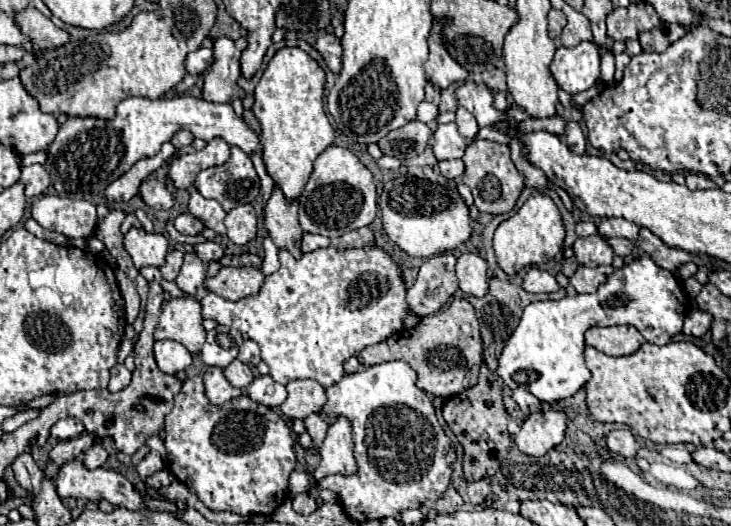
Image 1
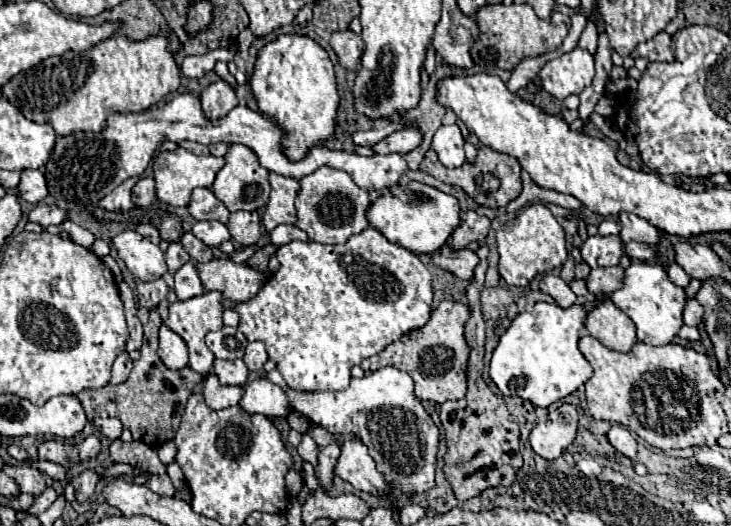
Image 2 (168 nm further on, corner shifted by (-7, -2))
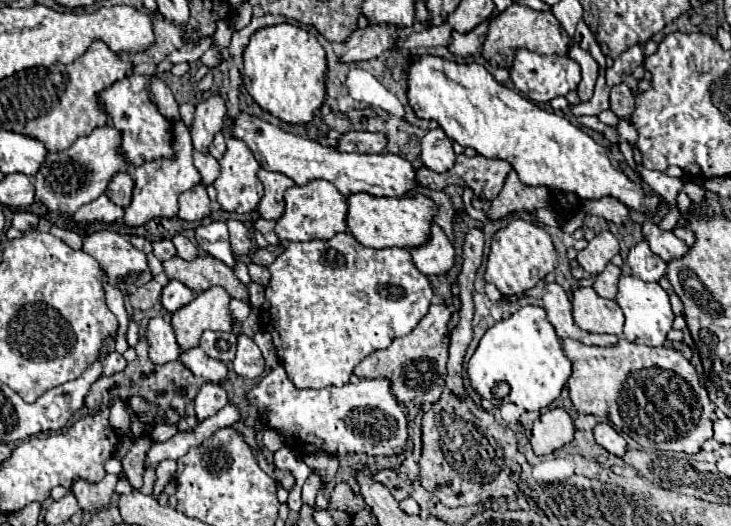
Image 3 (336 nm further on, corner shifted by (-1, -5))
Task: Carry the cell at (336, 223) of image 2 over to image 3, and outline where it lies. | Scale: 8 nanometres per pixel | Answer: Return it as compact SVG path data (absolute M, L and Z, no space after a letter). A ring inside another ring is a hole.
M311 180L305 186L289 188L285 192L285 204L285 214L275 224L275 232L281 240L331 240L335 234L347 230L347 198L327 180Z

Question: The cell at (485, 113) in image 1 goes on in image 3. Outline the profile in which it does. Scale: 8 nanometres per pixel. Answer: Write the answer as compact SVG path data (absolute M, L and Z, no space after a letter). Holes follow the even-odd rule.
M435 56L415 58L409 68L409 104L419 118L437 120L445 134L461 146L471 146L485 158L509 162L525 186L547 186L551 190L561 190L567 194L571 192L581 200L601 200L601 196L613 196L635 212L659 212L661 198L657 194L649 194L641 184L629 180L621 170L615 170L607 158L607 150L601 144L597 144L581 128L573 126L567 118L541 110L527 96L499 84L481 64L457 64Z

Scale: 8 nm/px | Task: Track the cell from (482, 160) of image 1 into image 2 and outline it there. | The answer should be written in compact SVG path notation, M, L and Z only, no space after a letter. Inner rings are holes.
M479 147L477 151L477 159L475 163L463 163L459 169L447 169L443 165L439 165L439 159L435 157L435 151L429 149L419 165L419 169L423 173L429 173L433 175L435 179L443 181L443 183L449 183L449 185L459 185L459 187L467 187L467 195L471 199L475 199L479 205L483 207L505 207L507 201L515 199L519 195L519 189L521 189L521 167L519 163L513 159L513 157L507 157L505 153L497 153L493 149L487 149L487 147Z

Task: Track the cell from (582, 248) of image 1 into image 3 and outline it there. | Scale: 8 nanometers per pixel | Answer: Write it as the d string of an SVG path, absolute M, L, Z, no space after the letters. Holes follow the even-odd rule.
M605 230L589 240L589 246L577 254L577 262L591 276L597 276L599 272L603 272L603 268L611 262L615 254L619 254L619 242L609 230Z

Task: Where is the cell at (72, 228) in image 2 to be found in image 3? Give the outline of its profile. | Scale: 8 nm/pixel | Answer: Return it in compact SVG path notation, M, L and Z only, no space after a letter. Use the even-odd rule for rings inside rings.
M51 226L51 230L49 230L53 236L57 236L57 238L61 238L67 246L71 246L73 250L79 250L81 246L83 246L83 238L79 236L79 234L75 234L75 232L71 232L71 230L65 230L65 228L59 228L59 226Z

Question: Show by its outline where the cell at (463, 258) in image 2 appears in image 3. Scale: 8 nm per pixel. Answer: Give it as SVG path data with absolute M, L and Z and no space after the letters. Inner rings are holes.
M437 224L431 226L431 240L419 248L413 248L411 256L413 264L427 276L447 274L455 266L455 248Z

